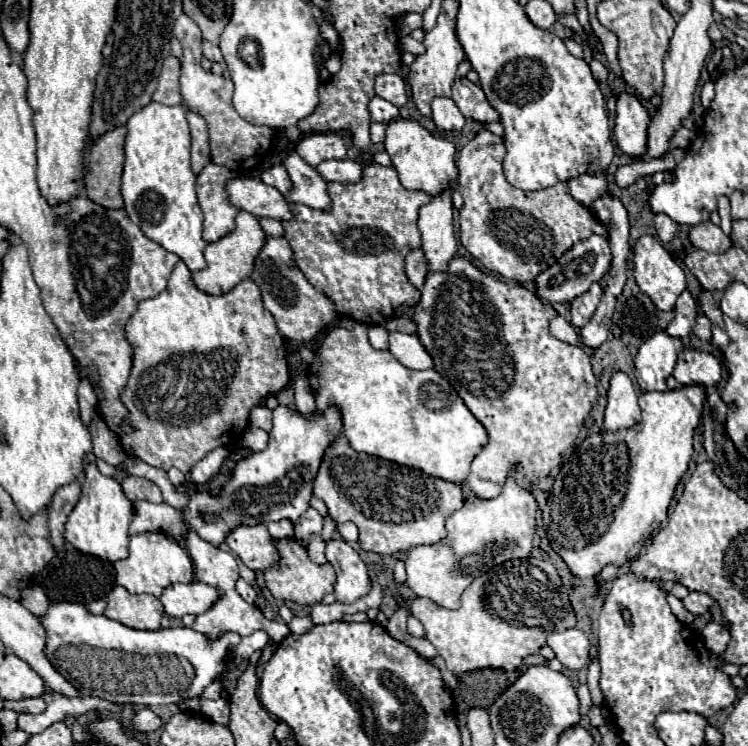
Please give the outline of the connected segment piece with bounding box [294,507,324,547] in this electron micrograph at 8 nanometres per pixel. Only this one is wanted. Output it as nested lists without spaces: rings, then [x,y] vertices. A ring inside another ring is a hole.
[[[310,507],[310,509],[308,509],[308,511],[298,519],[294,539],[306,547],[306,545],[310,543],[312,535],[318,535],[318,533],[322,531],[322,523],[324,523],[322,515],[320,515],[316,509]]]

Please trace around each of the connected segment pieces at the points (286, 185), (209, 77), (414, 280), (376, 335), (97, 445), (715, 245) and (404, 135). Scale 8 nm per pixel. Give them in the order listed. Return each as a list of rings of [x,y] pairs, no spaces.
[[[274,165],[274,167],[266,169],[266,171],[262,171],[262,173],[260,173],[260,179],[262,179],[266,185],[276,187],[280,193],[286,193],[286,191],[292,187],[290,177],[288,177],[284,165]]]
[[[180,15],[174,23],[172,35],[178,37],[182,43],[184,55],[182,55],[182,75],[180,75],[180,91],[182,99],[188,105],[190,111],[200,113],[206,123],[208,123],[208,133],[210,133],[210,157],[218,165],[224,165],[232,171],[246,173],[250,171],[262,155],[270,149],[272,141],[272,129],[268,127],[258,127],[248,123],[238,115],[238,111],[232,105],[232,93],[234,93],[234,83],[224,77],[224,75],[214,75],[212,71],[204,71],[200,61],[202,61],[202,35],[200,27],[188,17]]]
[[[422,249],[410,251],[406,257],[406,275],[410,283],[420,289],[426,279],[426,273],[428,273],[428,259],[424,257],[424,251]]]
[[[370,327],[368,339],[374,349],[388,349],[388,331],[384,327]]]
[[[96,417],[90,425],[90,435],[92,435],[92,443],[94,443],[94,455],[96,459],[106,461],[108,465],[118,467],[124,461],[124,453],[118,441],[118,435],[114,431],[110,431],[110,427],[104,423],[104,419]]]
[[[712,221],[700,223],[690,229],[690,243],[698,249],[710,251],[710,253],[722,253],[732,247],[730,237],[722,233],[720,227],[716,227]]]
[[[398,117],[386,125],[384,137],[386,153],[390,155],[392,167],[398,171],[404,189],[420,189],[428,195],[438,195],[452,179],[458,177],[456,169],[456,147],[440,137],[430,135],[416,119]]]

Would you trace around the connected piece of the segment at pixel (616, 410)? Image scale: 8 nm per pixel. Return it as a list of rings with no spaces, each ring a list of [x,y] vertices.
[[[624,371],[612,373],[608,387],[608,405],[604,413],[604,427],[608,431],[630,429],[640,421],[638,391]]]

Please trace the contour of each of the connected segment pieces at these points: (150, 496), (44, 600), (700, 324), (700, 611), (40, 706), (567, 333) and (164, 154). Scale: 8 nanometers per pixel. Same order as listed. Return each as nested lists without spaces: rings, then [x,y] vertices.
[[[128,475],[124,481],[122,481],[122,491],[124,495],[130,499],[130,501],[140,501],[140,499],[146,499],[153,503],[160,503],[163,501],[162,495],[160,495],[160,489],[148,481],[148,479],[142,479],[142,477],[132,477]]]
[[[30,585],[24,589],[20,603],[34,615],[40,617],[40,613],[44,613],[44,609],[48,609],[48,597],[44,595],[44,591],[38,585]]]
[[[700,313],[700,315],[696,317],[696,323],[694,323],[694,327],[692,327],[692,333],[694,333],[696,337],[704,339],[704,341],[710,341],[710,339],[712,339],[712,333],[710,333],[710,321],[708,321],[706,315]]]
[[[692,591],[688,597],[682,599],[682,603],[684,603],[684,607],[686,607],[692,615],[698,617],[698,615],[704,615],[714,601],[712,601],[712,597],[708,597],[706,593],[696,593],[696,591]]]
[[[32,697],[32,699],[24,699],[24,701],[4,701],[4,709],[36,715],[36,713],[44,713],[46,701],[42,697]]]
[[[556,317],[556,319],[550,321],[550,331],[552,331],[552,335],[554,335],[556,339],[560,339],[560,341],[564,341],[564,343],[576,345],[576,343],[580,341],[576,329],[574,329],[566,319],[562,319],[562,317]]]
[[[152,101],[134,113],[126,127],[126,161],[120,187],[124,211],[148,239],[176,253],[190,271],[204,269],[206,261],[202,253],[206,243],[202,239],[202,209],[196,199],[196,175],[190,169],[190,131],[184,109],[180,105],[168,107]]]

